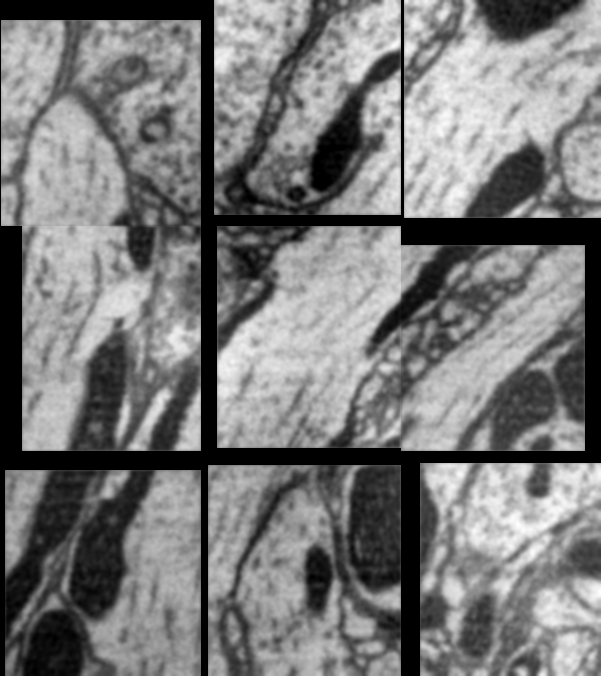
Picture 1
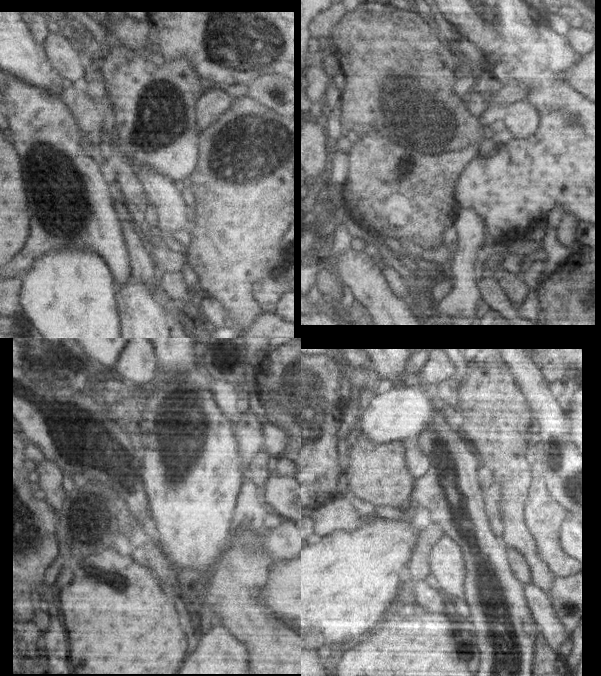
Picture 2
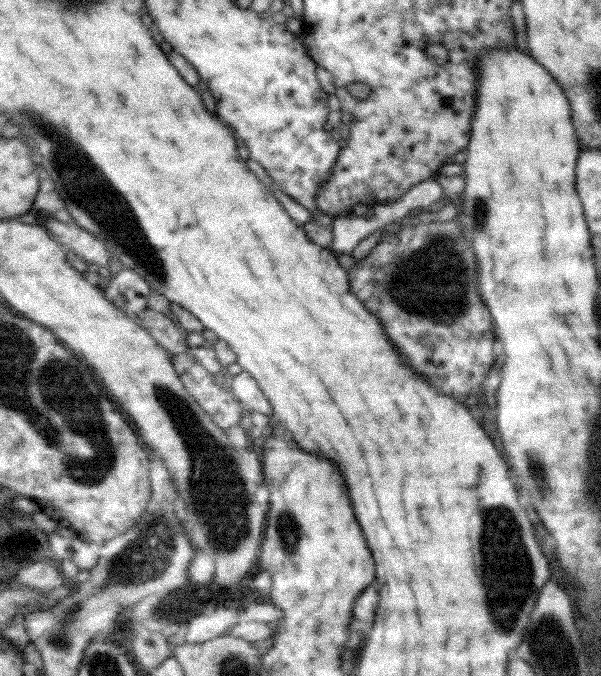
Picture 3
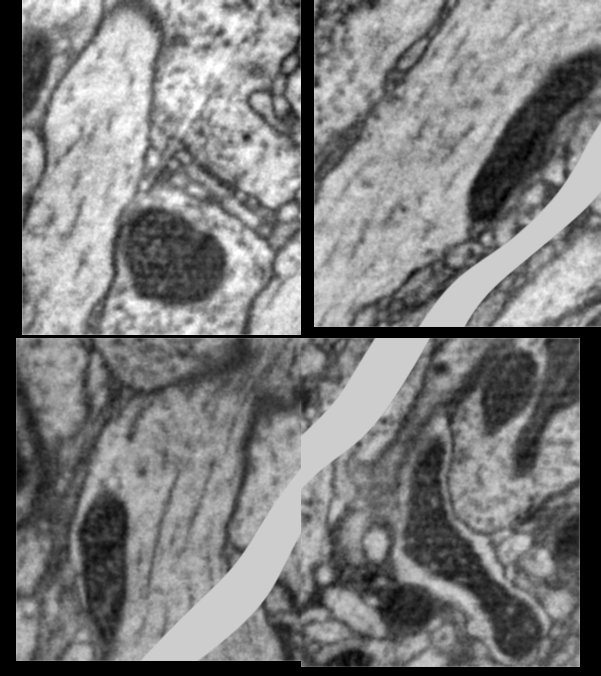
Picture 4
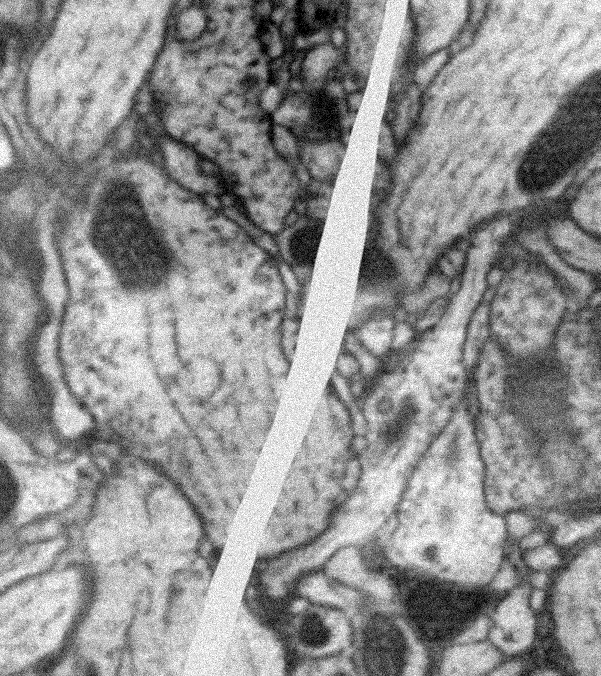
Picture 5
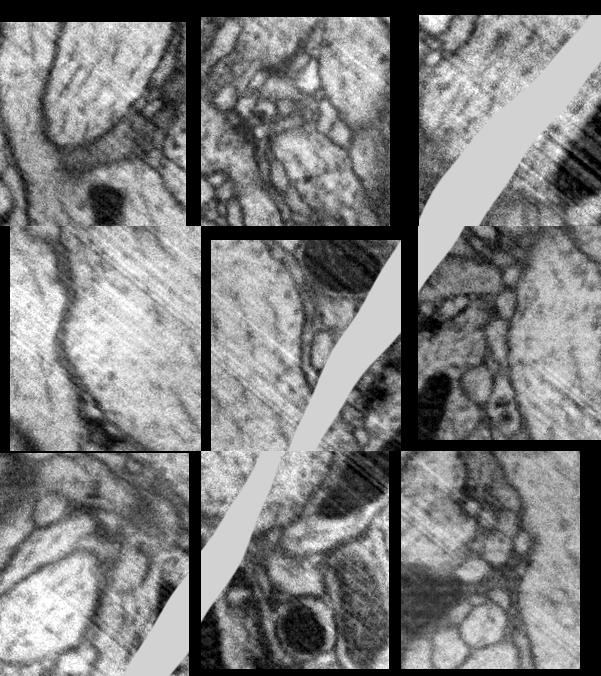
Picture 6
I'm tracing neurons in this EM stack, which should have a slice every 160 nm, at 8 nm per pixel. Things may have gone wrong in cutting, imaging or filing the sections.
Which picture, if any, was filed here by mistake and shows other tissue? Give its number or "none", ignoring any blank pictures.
2

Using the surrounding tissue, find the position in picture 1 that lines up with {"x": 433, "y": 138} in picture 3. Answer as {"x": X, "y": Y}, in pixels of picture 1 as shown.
{"x": 168, "y": 158}

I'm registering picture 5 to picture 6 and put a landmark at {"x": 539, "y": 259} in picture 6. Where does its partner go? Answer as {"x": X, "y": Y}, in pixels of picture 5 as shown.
{"x": 503, "y": 255}

